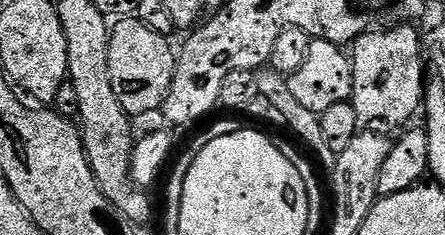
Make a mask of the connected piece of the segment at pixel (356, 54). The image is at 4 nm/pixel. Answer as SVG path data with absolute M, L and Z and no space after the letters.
M392 25L387 29L373 29L364 35L359 35L350 47L352 61L352 97L354 113L358 113L361 124L380 125L389 123L392 127L403 128L412 114L422 107L426 74L424 75L424 59L420 56L420 35L412 25Z

